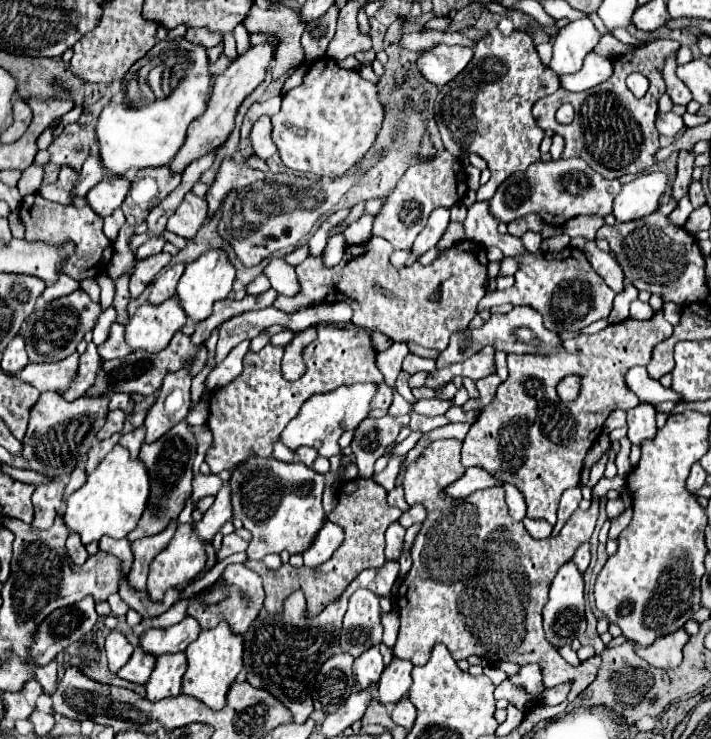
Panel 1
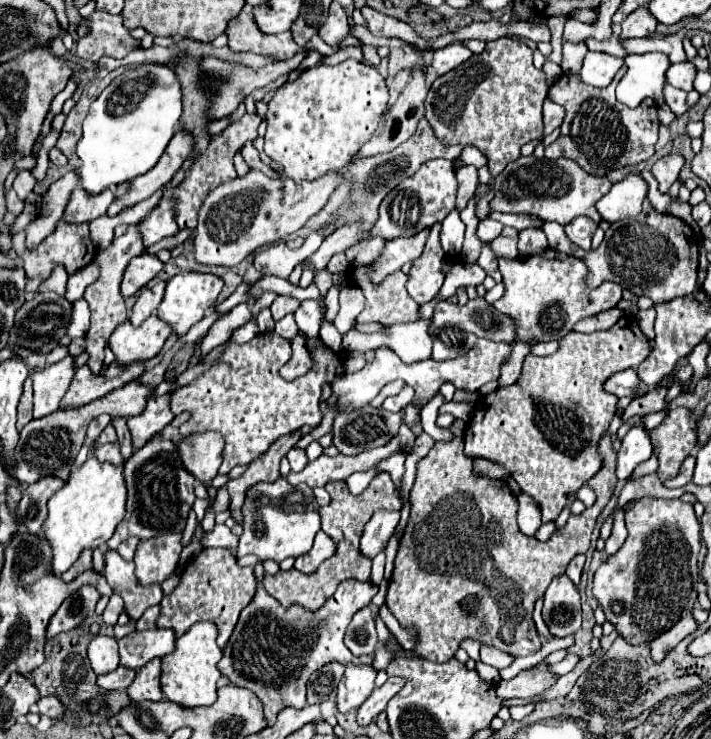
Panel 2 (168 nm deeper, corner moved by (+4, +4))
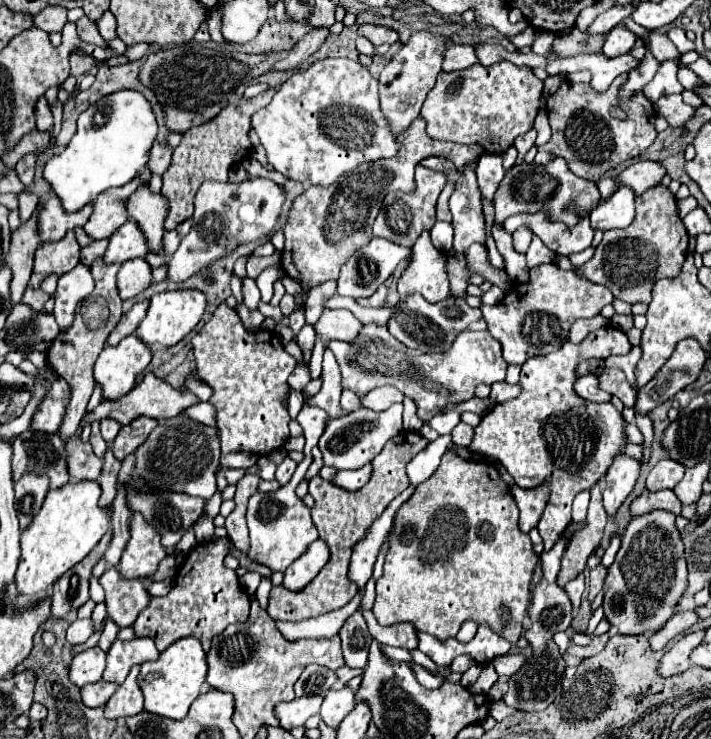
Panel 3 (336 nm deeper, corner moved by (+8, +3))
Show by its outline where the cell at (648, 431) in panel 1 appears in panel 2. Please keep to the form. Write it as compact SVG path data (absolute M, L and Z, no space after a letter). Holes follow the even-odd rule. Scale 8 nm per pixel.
M641 424L629 428L627 436L621 442L621 450L617 452L617 478L625 480L635 470L635 466L647 460L653 454L653 446L649 442L649 432Z

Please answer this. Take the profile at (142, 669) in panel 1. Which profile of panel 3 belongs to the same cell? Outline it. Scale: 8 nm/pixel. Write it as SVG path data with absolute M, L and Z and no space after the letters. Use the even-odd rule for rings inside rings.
M101 681L85 685L85 687L81 687L81 703L85 707L91 707L91 709L103 707L115 689L117 689L115 683L101 683Z

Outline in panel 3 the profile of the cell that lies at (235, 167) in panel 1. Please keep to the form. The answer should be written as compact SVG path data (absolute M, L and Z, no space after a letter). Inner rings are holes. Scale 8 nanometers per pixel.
M269 87L267 91L252 99L242 99L237 105L227 105L215 115L211 121L203 123L201 127L191 127L183 133L183 139L177 149L173 149L173 161L171 167L163 173L163 189L161 193L169 199L169 213L165 219L165 229L171 231L185 219L193 215L193 197L203 181L229 181L229 169L237 163L241 163L247 155L251 155L251 141L249 141L249 129L251 129L251 115L253 111L259 111L265 107L275 95L275 89Z

